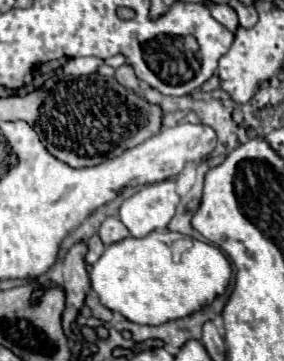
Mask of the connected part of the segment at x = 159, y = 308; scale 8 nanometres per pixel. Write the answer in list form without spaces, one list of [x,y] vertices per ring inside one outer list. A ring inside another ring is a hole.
[[[150,232],[144,238],[128,236],[108,244],[104,254],[90,268],[92,290],[100,302],[130,322],[158,326],[170,318],[182,318],[182,314],[190,314],[190,310],[198,310],[218,294],[224,294],[232,274],[226,256],[210,244],[192,240],[192,246],[174,260],[172,244],[180,238],[184,236],[176,232]]]

